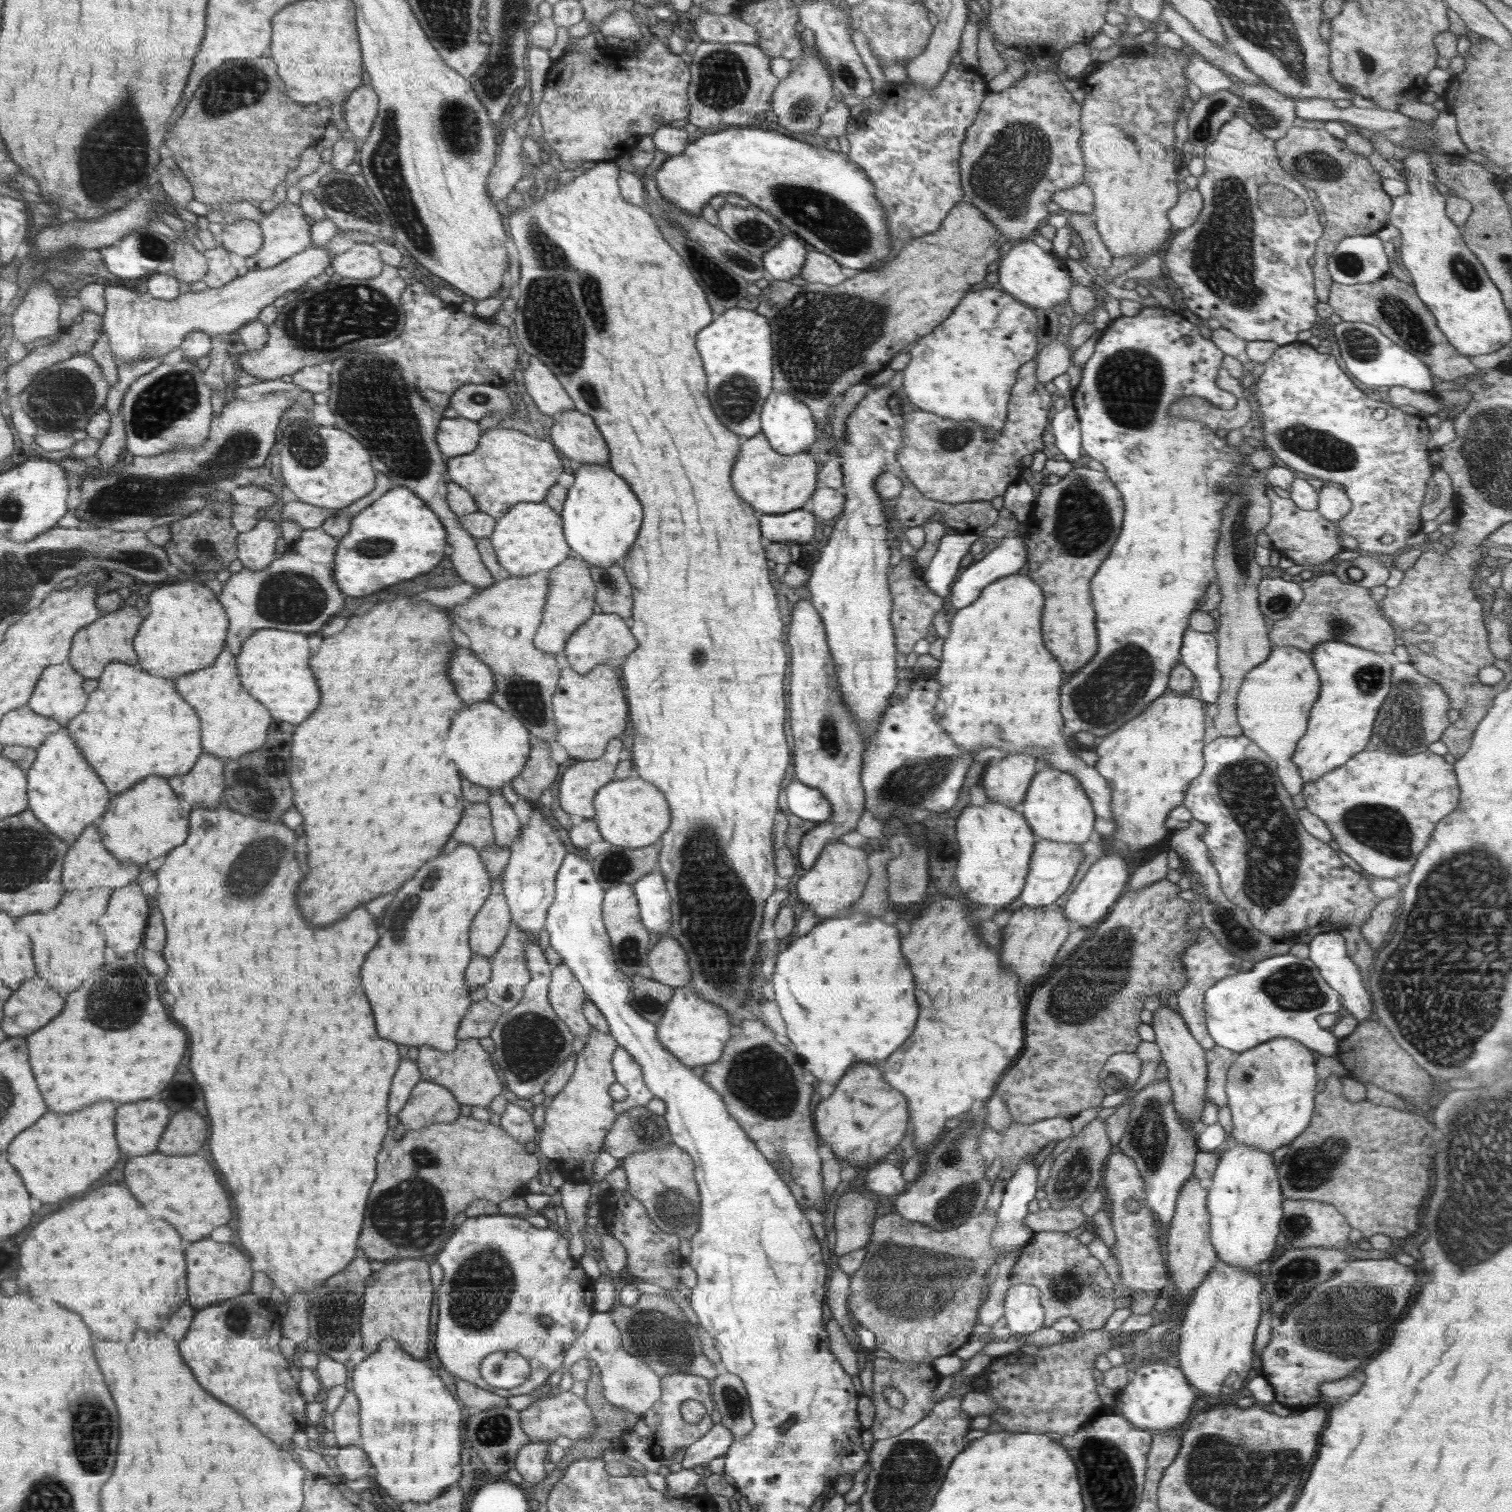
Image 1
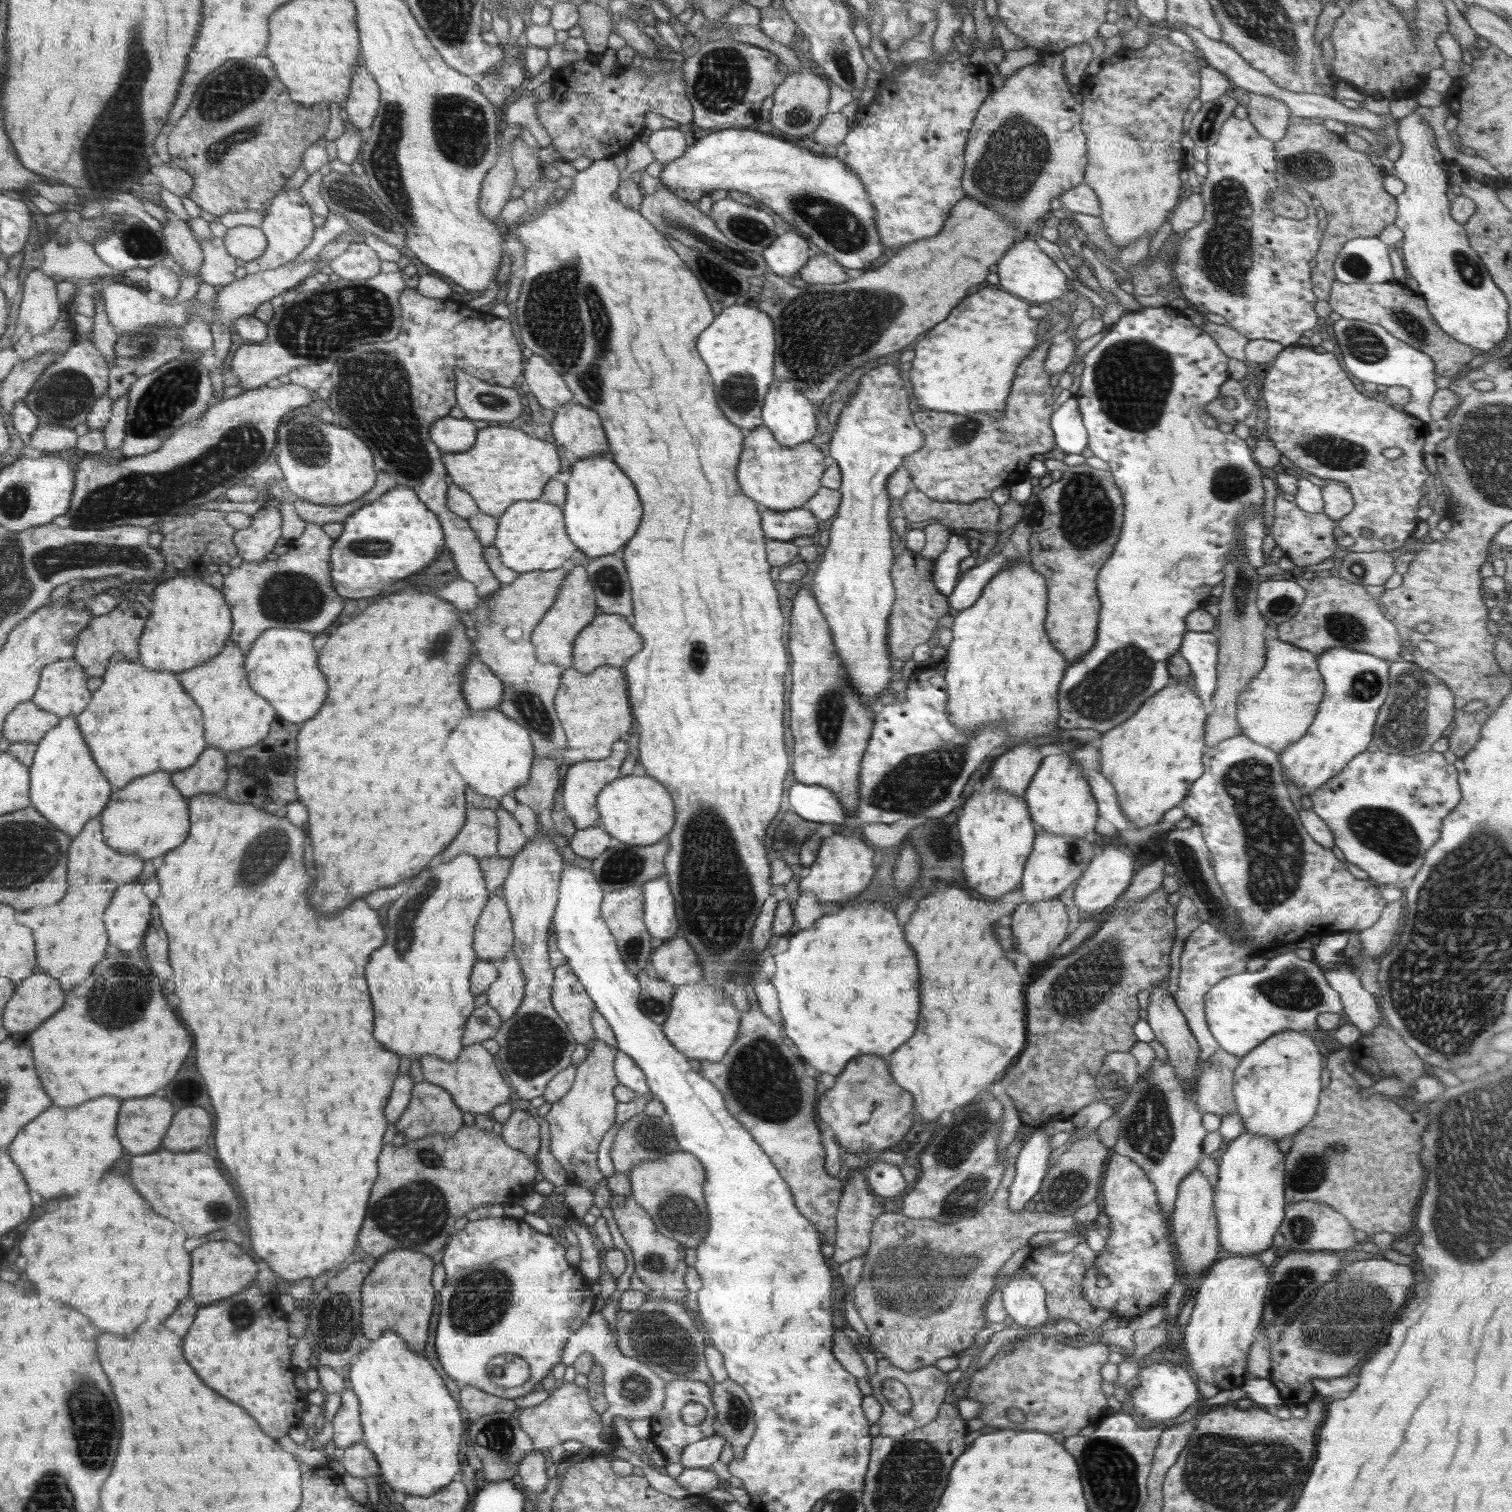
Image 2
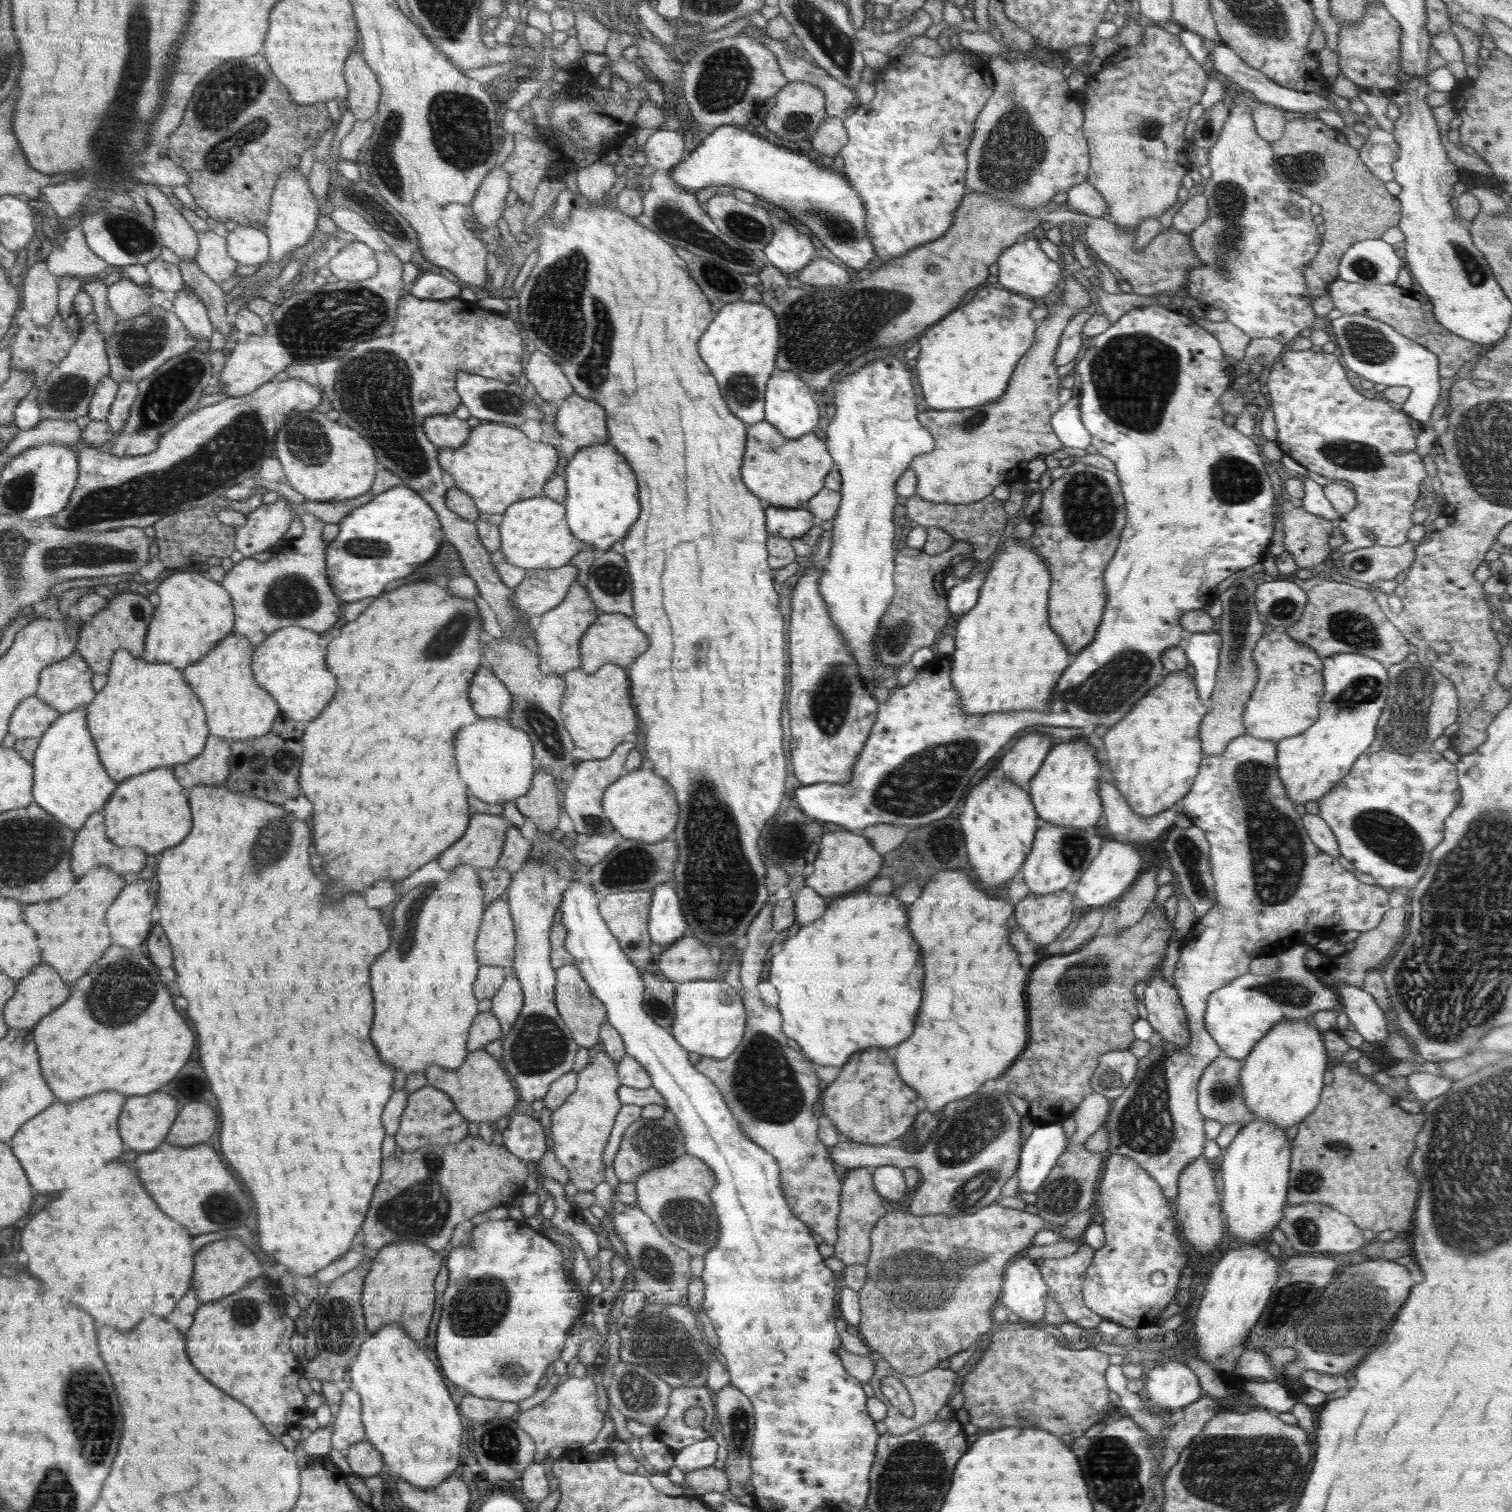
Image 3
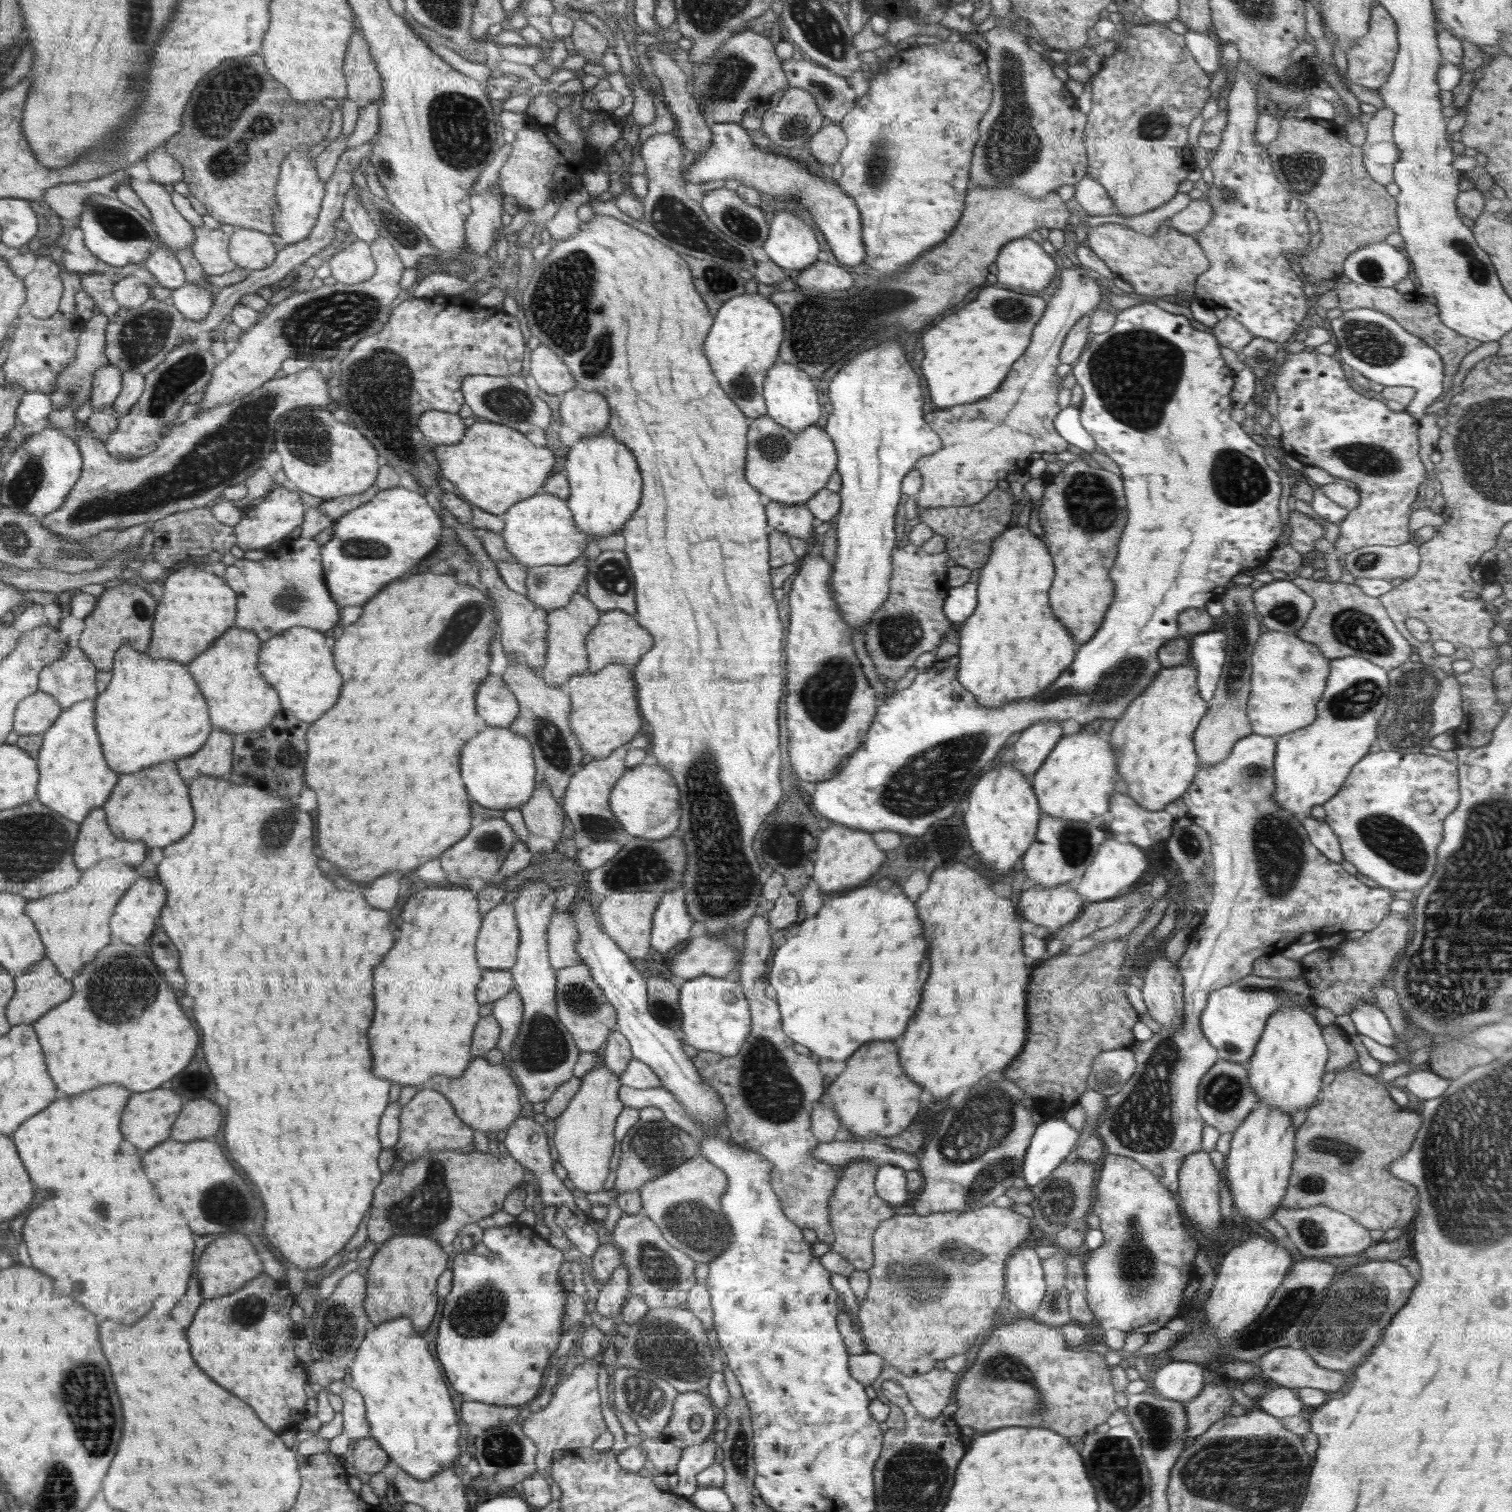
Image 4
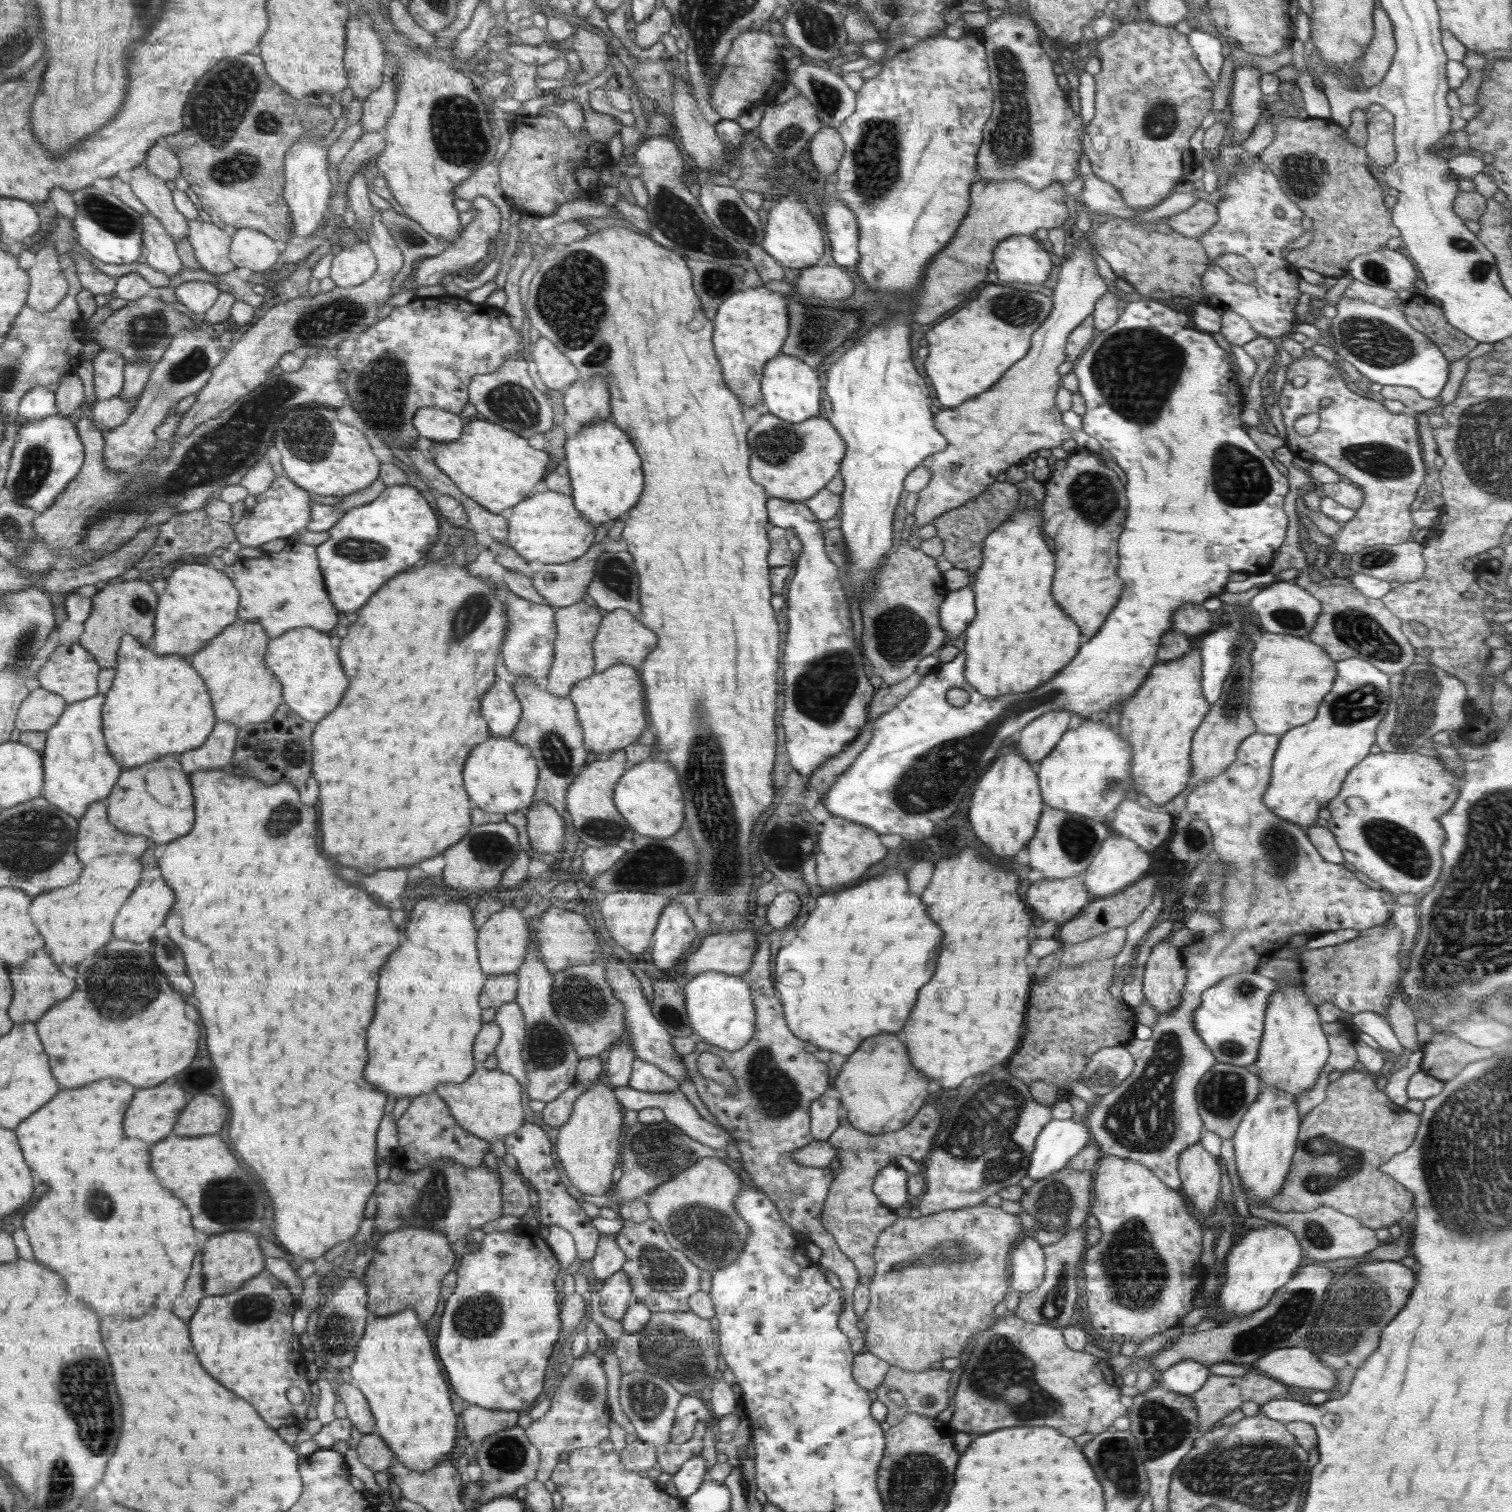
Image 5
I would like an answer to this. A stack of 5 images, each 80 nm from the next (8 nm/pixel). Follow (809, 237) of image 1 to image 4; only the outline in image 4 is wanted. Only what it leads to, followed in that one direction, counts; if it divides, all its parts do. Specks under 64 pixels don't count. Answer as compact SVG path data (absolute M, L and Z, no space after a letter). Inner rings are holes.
M735 122L715 123L711 127L711 133L713 134L711 147L708 150L705 150L705 152L699 154L699 156L696 156L696 162L693 165L690 165L690 168L685 172L685 179L688 182L692 182L692 184L702 184L710 180L716 180L716 179L727 180L727 179L735 178L739 180L742 184L749 186L750 188L755 188L756 190L759 190L765 199L766 199L766 194L774 194L774 196L792 196L792 198L794 198L794 202L800 202L802 206L806 206L806 208L808 208L810 214L812 214L812 218L814 218L814 222L816 222L816 228L818 228L818 230L820 230L820 232L824 234L838 262L847 266L860 266L860 264L862 264L865 257L865 246L863 245L863 240L861 235L861 228L862 228L861 214L860 211L856 208L854 199L851 196L847 196L847 194L841 188L839 188L835 180L833 180L832 178L831 179L818 178L818 176L814 176L814 174L810 174L810 172L806 170L806 166L804 166L804 164L800 164L800 160L803 160L803 158L798 158L798 156L800 156L800 153L794 153L794 155L782 154L782 151L780 151L779 149L777 149L777 152L775 152L775 149L774 151L772 151L772 147L767 146L763 142L763 140L761 140L761 138L750 139L750 136L748 135L748 133L746 133L746 129L744 129L744 127L742 127L739 123L735 123Z

